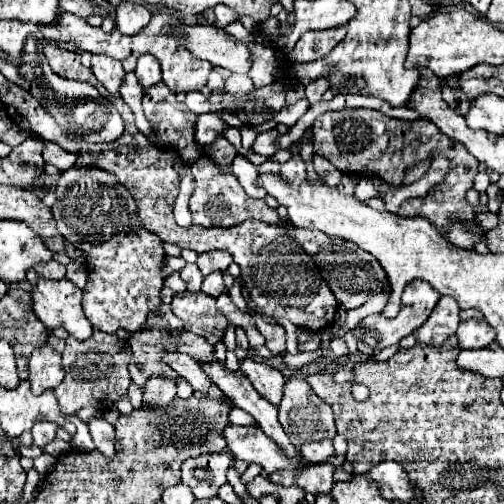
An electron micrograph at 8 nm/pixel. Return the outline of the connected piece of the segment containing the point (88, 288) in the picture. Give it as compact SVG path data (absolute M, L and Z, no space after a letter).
M71 167L63 171L55 187L55 195L57 201L51 207L51 211L57 221L59 233L87 255L89 281L83 289L83 309L87 319L93 323L93 327L101 329L103 333L115 333L117 329L125 329L129 333L141 331L145 327L149 311L161 305L161 267L165 263L163 241L141 225L135 199L119 183L119 179L107 171L101 171L97 167Z

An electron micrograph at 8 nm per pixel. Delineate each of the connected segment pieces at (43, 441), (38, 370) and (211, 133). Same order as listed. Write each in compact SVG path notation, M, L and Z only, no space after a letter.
M41 421L41 423L35 423L33 425L33 443L37 447L45 447L49 441L55 439L55 433L57 433L57 427L55 423L49 423L49 421Z
M47 343L37 347L37 351L29 357L29 383L35 395L41 395L45 389L55 389L63 381L63 365L61 353L57 353Z
M217 113L199 115L197 117L197 123L195 123L195 139L201 145L213 143L213 139L217 135L223 135L223 129L225 129L225 123L219 119Z

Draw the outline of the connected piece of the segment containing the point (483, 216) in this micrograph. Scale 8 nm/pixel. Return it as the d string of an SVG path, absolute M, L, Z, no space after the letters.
M491 212L479 213L476 215L476 221L480 224L483 231L487 233L497 226L498 217L496 214Z

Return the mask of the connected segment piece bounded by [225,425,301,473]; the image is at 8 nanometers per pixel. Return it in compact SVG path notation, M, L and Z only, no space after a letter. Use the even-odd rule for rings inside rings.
M225 427L225 441L233 455L247 463L259 463L267 473L281 469L299 469L297 459L289 459L259 427Z

